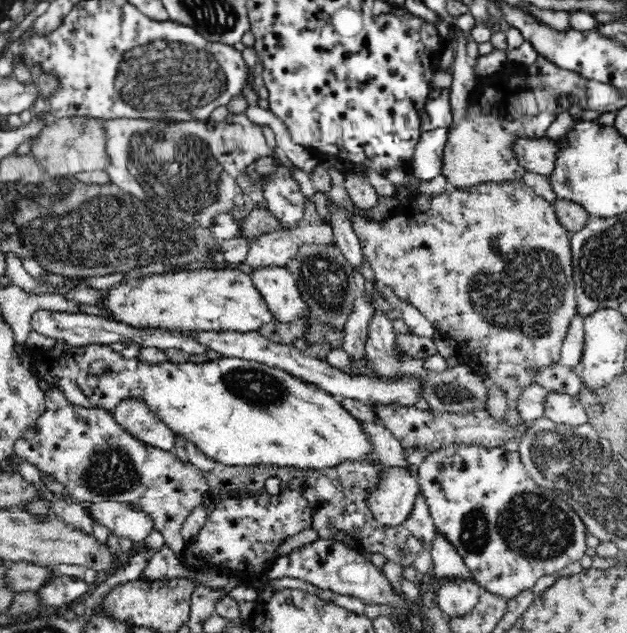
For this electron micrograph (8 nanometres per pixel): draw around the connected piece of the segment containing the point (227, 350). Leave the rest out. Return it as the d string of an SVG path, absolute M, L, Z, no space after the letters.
M258 329L256 331L200 332L192 335L207 348L220 353L221 357L247 359L270 368L280 369L334 398L343 396L352 397L367 404L374 401L385 401L386 403L401 403L409 406L412 406L412 403L416 401L416 389L418 389L416 380L403 379L390 384L390 382L382 382L372 378L370 375L350 377L342 370L328 366L324 360L309 356L306 352L299 350L294 343L272 341L262 335Z

